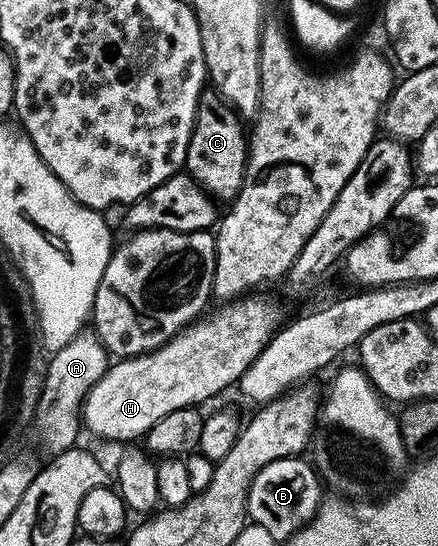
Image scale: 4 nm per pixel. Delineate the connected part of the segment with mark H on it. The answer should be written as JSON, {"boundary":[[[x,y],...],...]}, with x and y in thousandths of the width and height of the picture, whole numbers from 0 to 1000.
{"boundary":[[[553,542],[539,549],[516,551],[498,564],[489,575],[470,573],[466,579],[452,581],[450,588],[434,590],[422,603],[411,604],[386,626],[374,626],[358,641],[347,641],[333,648],[320,648],[306,656],[279,656],[260,661],[240,687],[226,696],[226,703],[217,703],[217,711],[208,711],[208,718],[194,729],[194,740],[185,747],[185,764],[189,767],[189,780],[196,789],[205,788],[221,802],[242,802],[249,810],[285,810],[281,813],[304,813],[315,806],[329,804],[356,773],[372,769],[372,762],[381,762],[402,751],[427,751],[447,745],[450,736],[468,736],[475,729],[493,725],[502,714],[514,714],[523,705],[548,701],[555,681],[564,681],[564,674],[591,652],[591,645],[600,645],[600,637],[616,626],[623,614],[632,610],[637,599],[644,595],[646,581],[632,570],[632,560],[614,546],[587,546],[596,542]]]}

